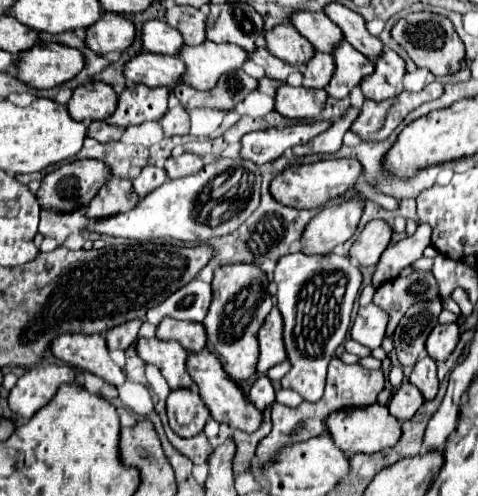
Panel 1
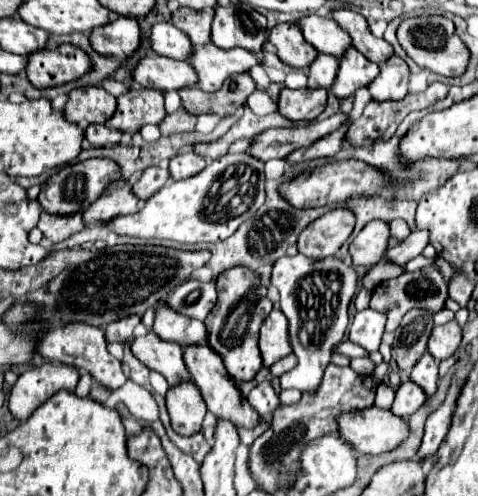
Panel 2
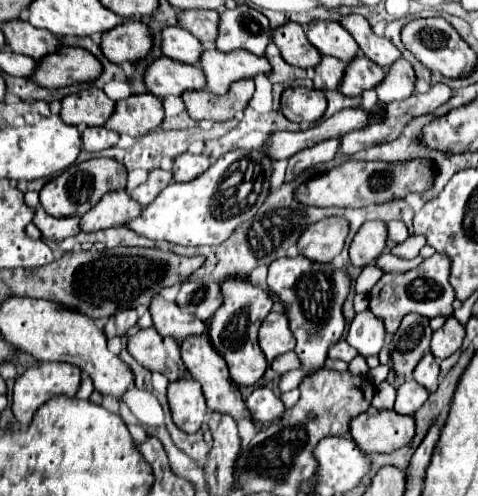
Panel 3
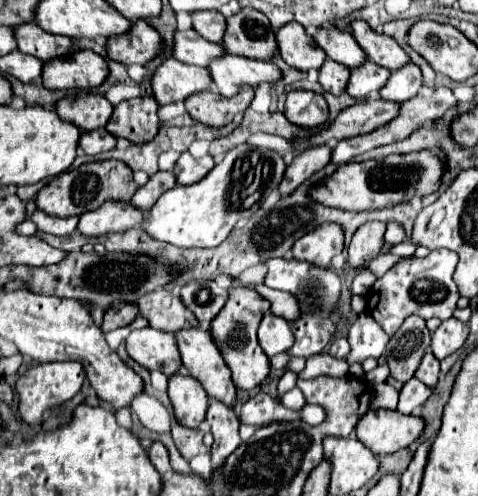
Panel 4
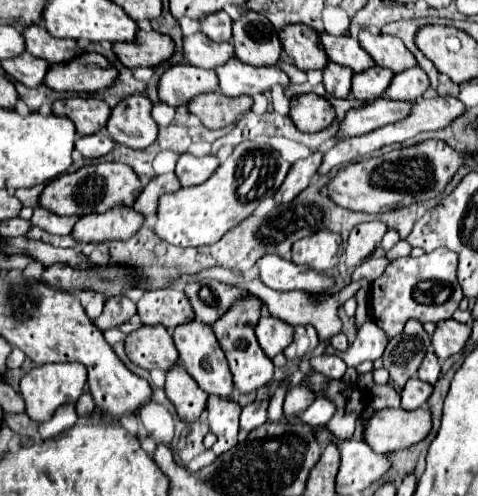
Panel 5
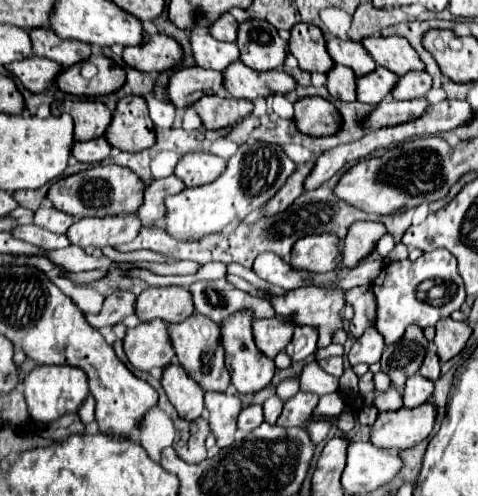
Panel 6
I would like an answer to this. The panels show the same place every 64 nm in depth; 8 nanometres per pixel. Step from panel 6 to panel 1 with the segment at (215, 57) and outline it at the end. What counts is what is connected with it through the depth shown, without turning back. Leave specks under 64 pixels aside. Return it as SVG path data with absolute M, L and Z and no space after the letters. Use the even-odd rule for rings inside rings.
M150 20L142 28L142 46L148 52L154 54L168 54L168 56L178 56L184 40L176 28L162 20Z

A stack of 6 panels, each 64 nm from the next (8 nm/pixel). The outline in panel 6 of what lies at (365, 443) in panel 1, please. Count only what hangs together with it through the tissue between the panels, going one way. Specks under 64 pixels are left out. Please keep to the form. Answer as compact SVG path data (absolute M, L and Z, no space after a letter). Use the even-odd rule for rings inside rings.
M426 402L416 408L380 412L372 424L372 444L390 450L408 450L430 436L436 422L436 404Z

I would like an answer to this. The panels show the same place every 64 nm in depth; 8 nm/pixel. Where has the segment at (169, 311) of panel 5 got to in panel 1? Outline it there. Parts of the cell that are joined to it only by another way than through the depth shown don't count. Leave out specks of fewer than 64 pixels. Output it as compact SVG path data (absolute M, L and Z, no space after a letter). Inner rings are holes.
M164 318L158 324L156 336L160 340L176 340L182 344L184 350L190 350L190 352L198 352L206 348L206 328L200 322Z

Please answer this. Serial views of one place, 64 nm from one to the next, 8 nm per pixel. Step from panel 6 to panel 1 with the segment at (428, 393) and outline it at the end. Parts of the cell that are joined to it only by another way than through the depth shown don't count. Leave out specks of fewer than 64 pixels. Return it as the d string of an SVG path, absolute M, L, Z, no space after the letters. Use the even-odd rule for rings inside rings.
M402 382L402 386L394 392L394 398L392 398L388 410L392 416L396 416L400 422L404 422L404 420L412 418L422 404L424 404L422 392L414 384Z

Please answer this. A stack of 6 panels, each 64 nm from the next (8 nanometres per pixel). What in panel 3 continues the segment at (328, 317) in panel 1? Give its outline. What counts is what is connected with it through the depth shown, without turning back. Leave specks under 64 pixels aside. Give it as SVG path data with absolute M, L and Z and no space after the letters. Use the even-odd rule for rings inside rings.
M304 256L296 258L280 258L274 260L268 268L268 288L276 292L282 302L288 306L288 318L290 318L290 330L296 338L294 352L302 360L300 370L292 370L282 374L280 378L280 392L288 392L300 386L300 382L306 378L308 372L322 368L326 360L326 352L332 344L336 344L344 332L344 316L342 316L342 304L348 296L350 278L334 268L332 264L318 264Z

